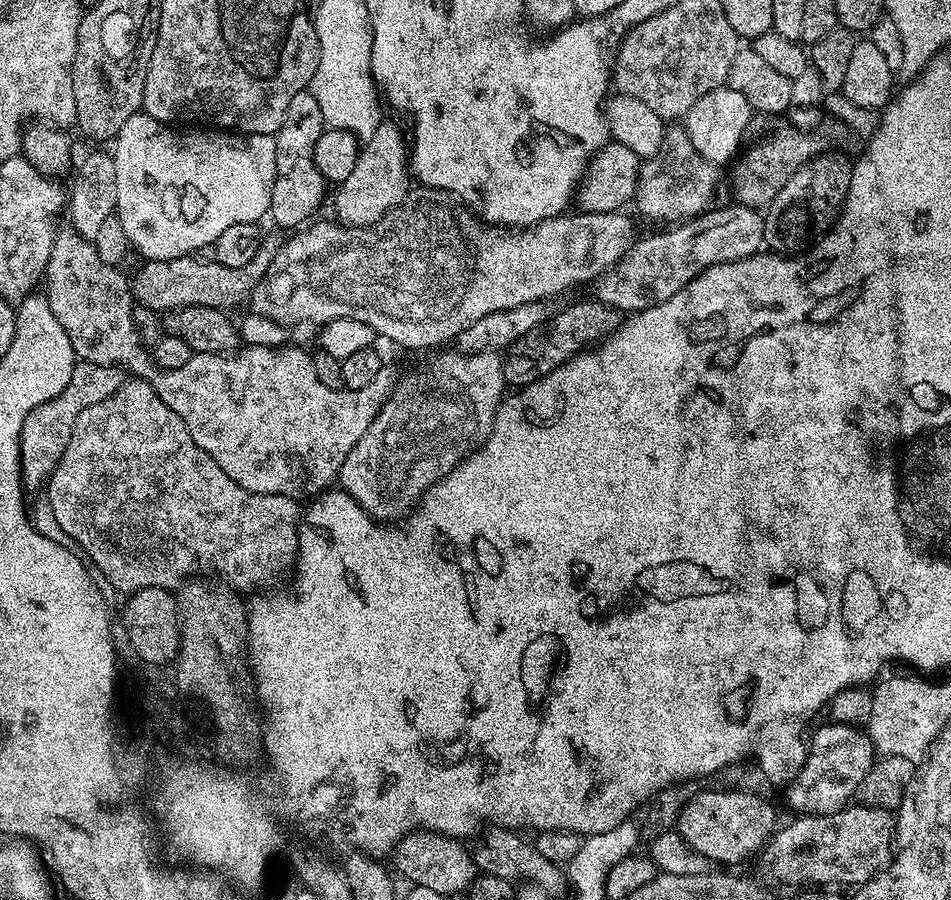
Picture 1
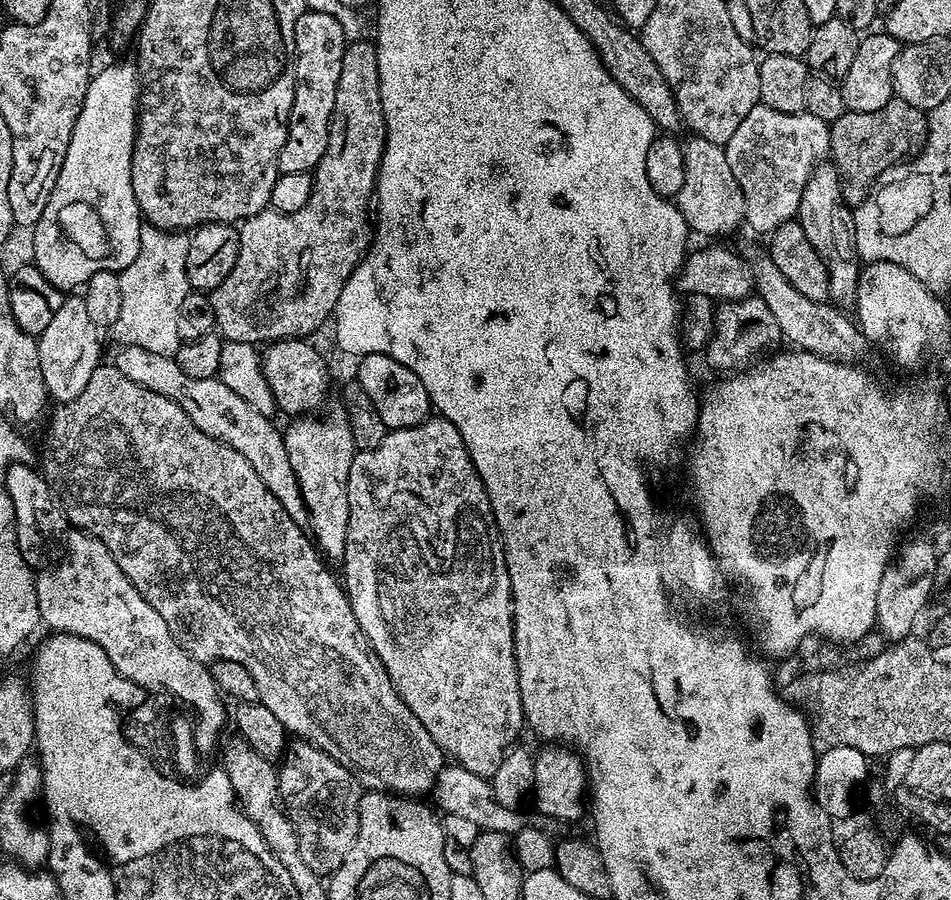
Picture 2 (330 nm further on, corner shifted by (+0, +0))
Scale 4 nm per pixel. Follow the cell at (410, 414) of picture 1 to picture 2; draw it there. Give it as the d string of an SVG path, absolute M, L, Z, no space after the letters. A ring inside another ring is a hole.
M439 414L409 428L391 429L378 446L357 451L354 462L350 466L348 505L350 506L350 526L346 534L346 550L342 561L342 567L344 567L342 584L352 604L354 618L358 618L358 626L368 640L368 647L380 659L380 665L386 670L402 702L406 702L414 718L418 718L418 722L426 726L430 738L434 738L434 742L440 747L445 757L451 758L471 774L490 778L498 770L509 748L517 743L516 735L522 730L525 731L526 721L518 686L516 639L512 633L514 627L512 589L501 586L492 592L492 583L496 580L496 572L492 569L494 513L486 486L466 450L466 442L462 442L462 434L458 434L455 426Z

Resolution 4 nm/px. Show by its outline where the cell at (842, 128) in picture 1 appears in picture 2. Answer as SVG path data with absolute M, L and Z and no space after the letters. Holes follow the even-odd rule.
M894 98L886 102L882 110L845 110L840 117L831 121L828 130L830 160L836 166L840 183L844 185L845 200L859 202L865 199L885 173L897 167L905 158L911 157L908 155L923 142L928 132L928 120L924 116L927 115L921 109L910 106L910 102Z

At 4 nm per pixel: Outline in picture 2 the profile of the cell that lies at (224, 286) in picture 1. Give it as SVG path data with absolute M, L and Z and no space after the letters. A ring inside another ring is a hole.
M353 39L344 49L342 74L338 78L338 90L334 94L334 114L328 127L328 145L326 146L326 154L322 154L322 158L316 163L314 169L314 187L310 194L310 202L306 202L306 206L302 206L302 210L298 210L297 212L265 210L259 212L256 216L251 216L250 219L243 221L239 225L240 249L238 250L238 262L234 262L234 270L230 270L226 282L222 282L217 288L213 288L210 293L212 305L214 306L216 326L219 335L225 341L248 343L256 346L260 344L259 340L264 340L263 342L275 342L289 338L300 338L308 334L304 332L318 327L320 320L326 319L327 316L329 319L330 301L334 302L338 298L338 294L342 294L342 286L348 281L350 274L355 270L357 264L359 264L361 256L368 251L368 246L374 239L374 228L370 220L368 224L368 208L370 212L370 201L373 199L376 187L376 173L380 170L380 156L384 153L386 130L384 129L384 115L382 114L382 102L380 101L376 45L371 39L364 39Z

